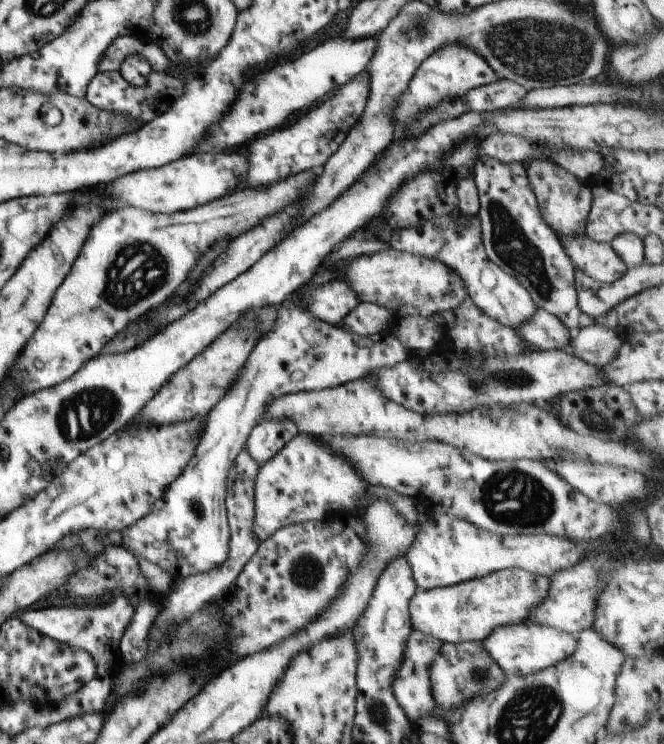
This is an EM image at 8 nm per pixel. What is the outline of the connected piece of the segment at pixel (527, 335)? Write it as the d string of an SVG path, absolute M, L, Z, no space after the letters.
M537 308L529 322L524 322L516 332L529 346L539 351L566 350L570 344L568 328L556 317Z

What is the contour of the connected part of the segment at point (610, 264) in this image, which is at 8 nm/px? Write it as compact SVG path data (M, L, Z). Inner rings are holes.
M560 237L565 254L575 269L583 271L589 278L600 283L615 282L626 270L626 266L613 252L609 242L598 242L587 237Z

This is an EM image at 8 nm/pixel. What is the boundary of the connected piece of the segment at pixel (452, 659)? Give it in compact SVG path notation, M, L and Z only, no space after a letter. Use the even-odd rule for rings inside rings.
M465 641L442 644L440 651L434 656L428 679L436 706L450 711L459 709L464 701L489 694L503 684L504 676L501 667L487 654L481 641Z

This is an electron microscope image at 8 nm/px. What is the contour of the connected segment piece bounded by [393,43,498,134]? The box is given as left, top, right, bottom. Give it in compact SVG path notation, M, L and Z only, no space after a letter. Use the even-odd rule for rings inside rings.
M443 43L443 46L435 49L423 62L419 63L417 70L409 79L407 90L400 94L397 108L395 108L395 134L403 132L403 126L411 118L419 118L420 114L443 99L463 97L472 88L489 84L497 80L490 66L473 49L461 43Z

